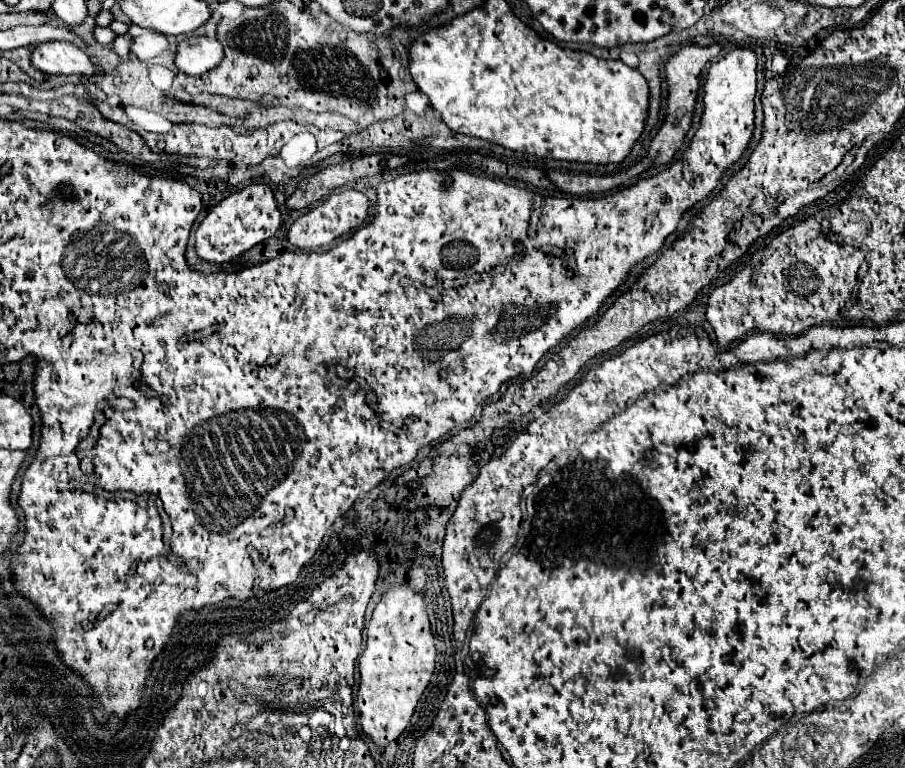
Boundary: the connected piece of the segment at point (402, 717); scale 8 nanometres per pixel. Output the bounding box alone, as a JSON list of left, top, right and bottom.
[355,586,435,746]

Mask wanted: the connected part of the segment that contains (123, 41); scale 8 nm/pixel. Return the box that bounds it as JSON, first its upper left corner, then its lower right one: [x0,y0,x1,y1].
[111,34,133,58]

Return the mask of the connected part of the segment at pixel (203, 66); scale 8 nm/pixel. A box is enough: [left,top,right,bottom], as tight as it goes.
[175,36,221,76]

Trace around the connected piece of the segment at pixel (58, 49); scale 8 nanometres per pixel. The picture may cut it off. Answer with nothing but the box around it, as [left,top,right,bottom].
[31,40,95,76]

